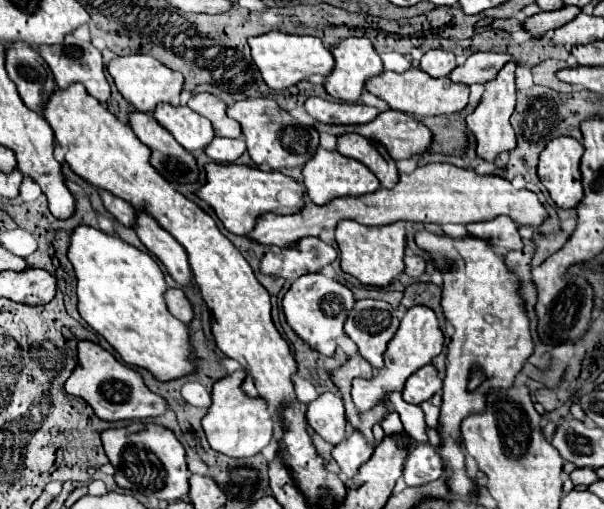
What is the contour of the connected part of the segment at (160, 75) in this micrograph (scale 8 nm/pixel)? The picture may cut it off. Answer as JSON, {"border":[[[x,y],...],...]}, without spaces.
{"border":[[[126,55],[126,57],[116,57],[114,61],[108,63],[108,71],[122,93],[122,97],[136,109],[136,111],[154,111],[158,103],[168,103],[178,107],[180,105],[180,93],[184,87],[184,77],[178,71],[168,69],[160,61],[148,55]]]}

